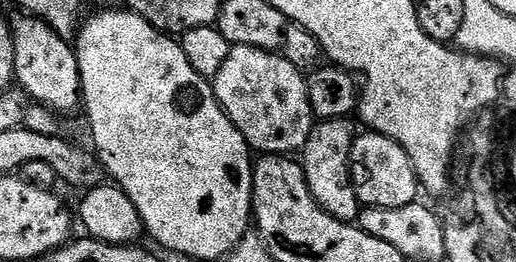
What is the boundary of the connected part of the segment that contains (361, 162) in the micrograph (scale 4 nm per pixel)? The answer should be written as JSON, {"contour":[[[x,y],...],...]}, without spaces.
{"contour":[[[362,131],[351,144],[349,183],[355,191],[359,206],[404,207],[419,200],[418,177],[410,168],[410,160],[398,143],[373,131]]]}

